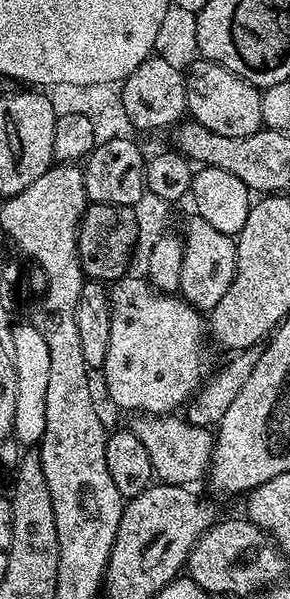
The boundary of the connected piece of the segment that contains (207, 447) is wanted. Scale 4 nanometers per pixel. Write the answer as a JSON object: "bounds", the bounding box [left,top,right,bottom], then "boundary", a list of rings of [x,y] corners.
{"bounds":[131,414,215,486],"boundary":[[[141,414],[131,424],[131,430],[147,446],[151,454],[151,466],[154,477],[166,484],[193,486],[196,480],[206,479],[209,463],[213,460],[215,436],[208,427],[191,425],[177,414],[151,416]]]}

